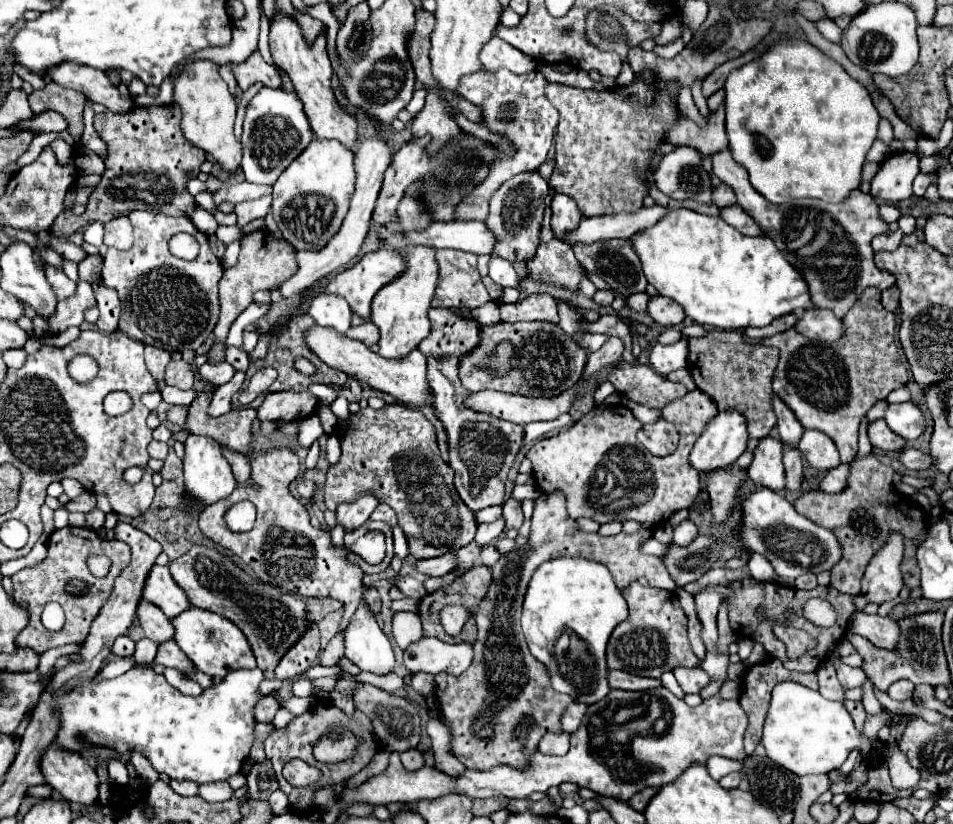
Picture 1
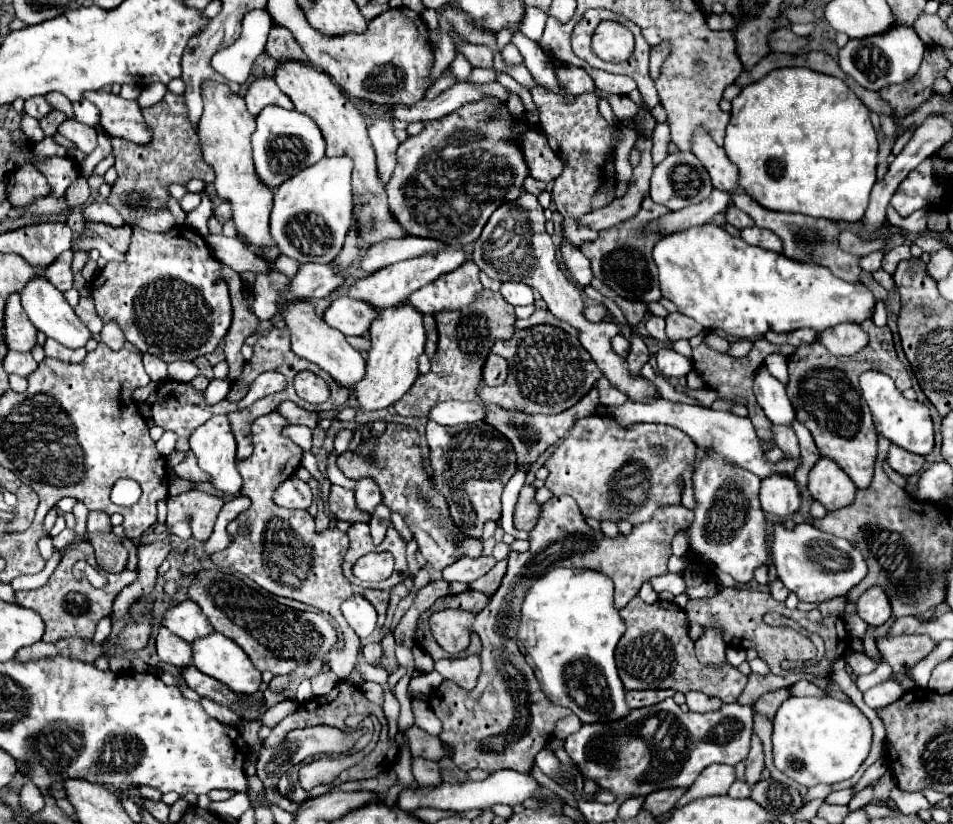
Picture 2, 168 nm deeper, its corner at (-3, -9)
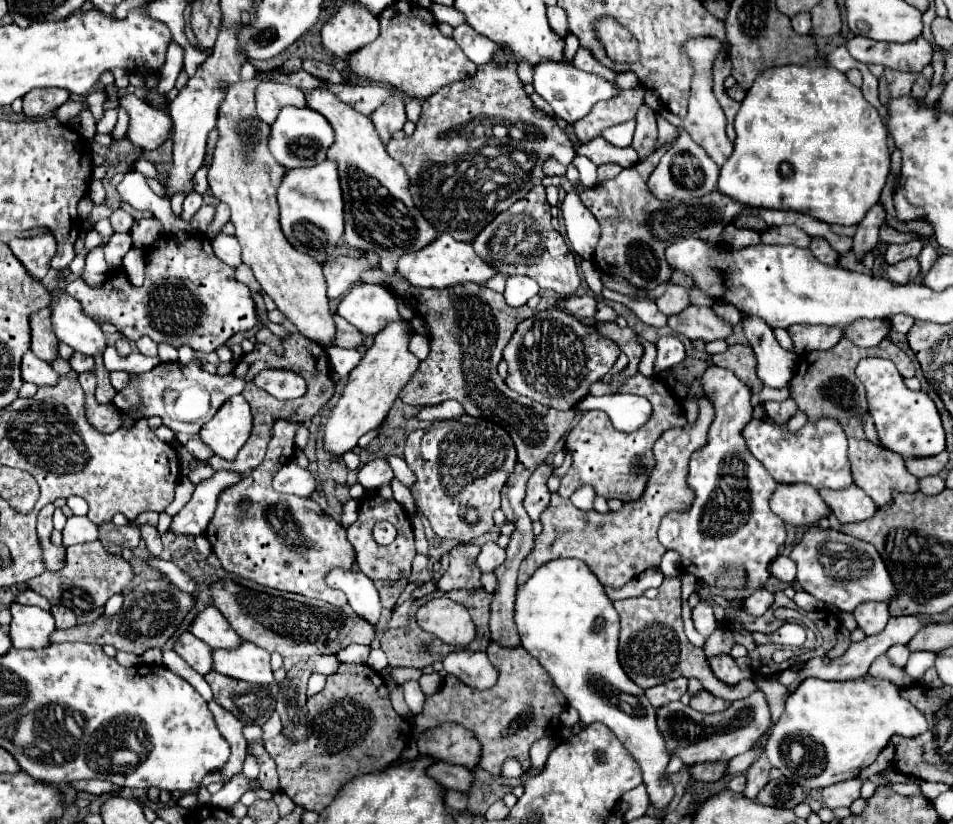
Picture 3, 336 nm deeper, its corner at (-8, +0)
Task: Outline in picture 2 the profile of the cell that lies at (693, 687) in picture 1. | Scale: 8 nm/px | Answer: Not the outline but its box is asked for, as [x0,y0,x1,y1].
[686,691,722,713]

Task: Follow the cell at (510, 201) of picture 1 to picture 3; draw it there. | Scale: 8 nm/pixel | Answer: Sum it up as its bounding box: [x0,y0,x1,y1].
[473,186,581,298]

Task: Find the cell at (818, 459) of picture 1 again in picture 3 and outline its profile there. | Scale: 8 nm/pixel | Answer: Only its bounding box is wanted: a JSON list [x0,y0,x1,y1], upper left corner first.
[819,484,877,524]

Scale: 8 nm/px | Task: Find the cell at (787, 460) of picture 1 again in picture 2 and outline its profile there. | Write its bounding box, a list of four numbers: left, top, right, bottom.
[772,427,800,459]

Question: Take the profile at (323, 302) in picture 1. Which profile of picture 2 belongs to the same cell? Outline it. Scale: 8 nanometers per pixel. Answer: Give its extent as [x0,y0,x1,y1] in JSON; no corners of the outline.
[324,297,378,335]

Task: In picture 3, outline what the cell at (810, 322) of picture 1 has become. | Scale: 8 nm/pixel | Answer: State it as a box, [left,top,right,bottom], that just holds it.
[845,320,891,346]

